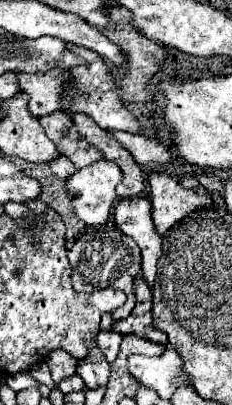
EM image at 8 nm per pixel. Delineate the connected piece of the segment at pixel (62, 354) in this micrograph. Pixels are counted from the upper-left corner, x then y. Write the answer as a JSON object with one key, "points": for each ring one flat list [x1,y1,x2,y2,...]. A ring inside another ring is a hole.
{"points":[[54,350,46,356,46,364,50,366,50,372,54,384,58,385,62,378,74,375,76,372,76,360,66,350]]}

